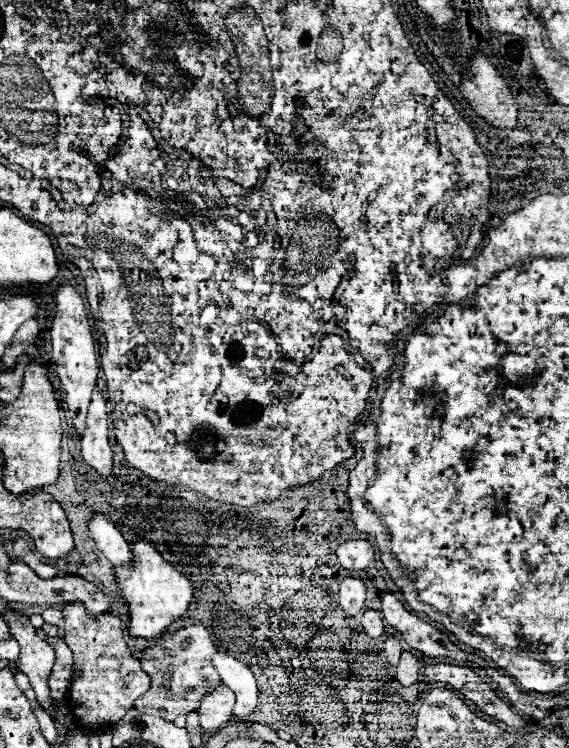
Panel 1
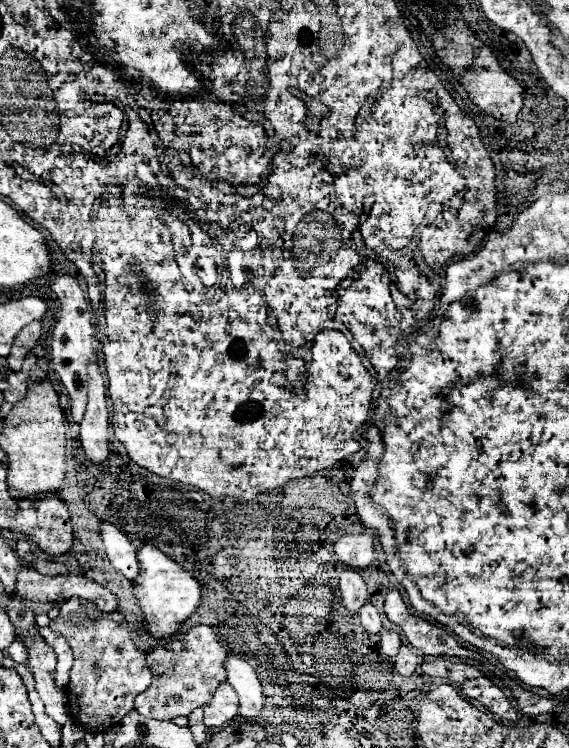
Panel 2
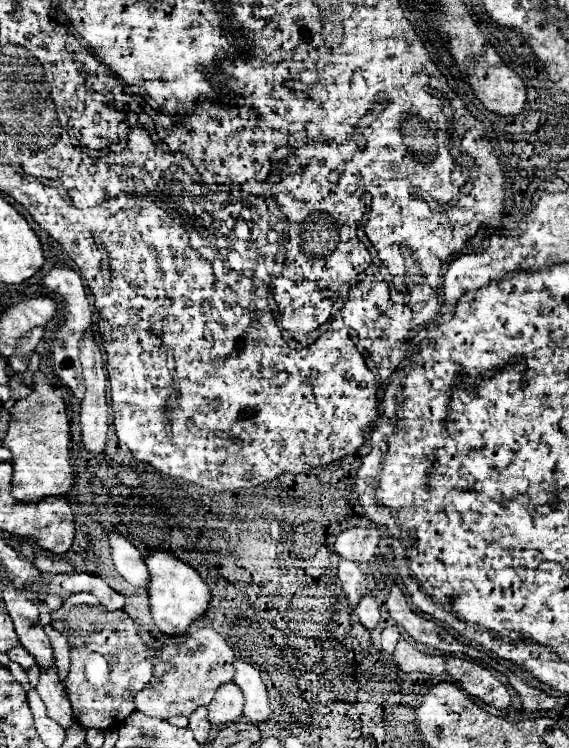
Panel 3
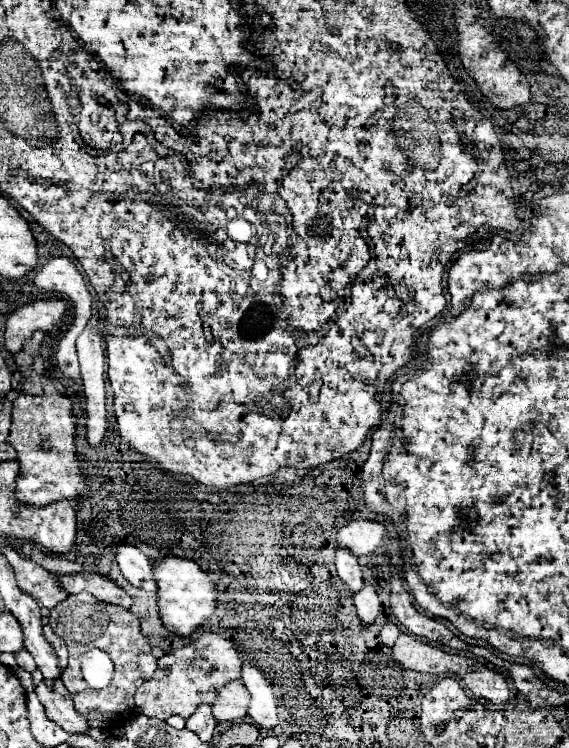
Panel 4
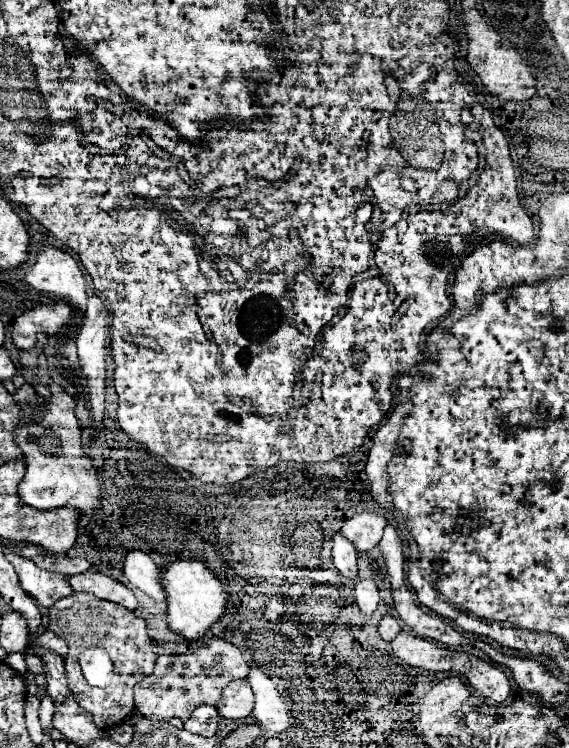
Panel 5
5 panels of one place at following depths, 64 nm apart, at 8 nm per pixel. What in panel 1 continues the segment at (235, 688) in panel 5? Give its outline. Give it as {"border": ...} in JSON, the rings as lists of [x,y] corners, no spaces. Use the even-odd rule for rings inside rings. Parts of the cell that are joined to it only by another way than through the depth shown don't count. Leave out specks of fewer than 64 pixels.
{"border":[[[220,684],[212,694],[204,696],[202,704],[200,704],[200,726],[204,730],[220,730],[222,726],[226,726],[230,722],[230,718],[234,716],[234,702],[236,696],[232,694],[232,690],[224,684]]]}

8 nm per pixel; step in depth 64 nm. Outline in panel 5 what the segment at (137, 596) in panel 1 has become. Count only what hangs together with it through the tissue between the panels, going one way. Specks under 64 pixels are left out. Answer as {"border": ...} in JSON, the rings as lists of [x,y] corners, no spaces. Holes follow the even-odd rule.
{"border":[[[202,562],[170,564],[162,570],[162,582],[168,592],[168,626],[182,638],[196,640],[204,636],[226,614],[226,586]]]}

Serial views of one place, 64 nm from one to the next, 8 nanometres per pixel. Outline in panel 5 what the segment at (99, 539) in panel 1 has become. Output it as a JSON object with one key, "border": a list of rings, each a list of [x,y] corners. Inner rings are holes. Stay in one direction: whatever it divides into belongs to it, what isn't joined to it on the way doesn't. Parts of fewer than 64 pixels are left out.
{"border":[[[140,550],[128,552],[124,560],[124,574],[130,584],[158,602],[166,602],[168,596],[162,586],[162,570],[152,562],[152,558]]]}

